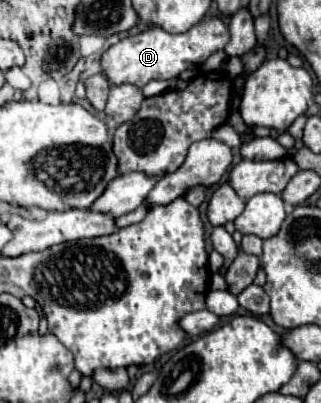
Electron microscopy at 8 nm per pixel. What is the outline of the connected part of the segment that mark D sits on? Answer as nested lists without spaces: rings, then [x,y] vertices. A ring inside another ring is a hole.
[[[203,18],[191,30],[183,34],[169,34],[161,26],[151,26],[141,34],[123,38],[113,44],[101,58],[103,72],[111,80],[111,84],[131,82],[143,88],[149,80],[171,80],[177,78],[183,70],[199,68],[213,52],[223,50],[229,42],[229,28],[221,18]]]

